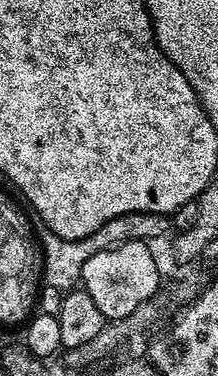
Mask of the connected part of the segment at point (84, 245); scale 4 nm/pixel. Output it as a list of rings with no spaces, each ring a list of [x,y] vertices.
[[[125,213],[121,217],[113,217],[113,221],[105,221],[101,229],[89,233],[89,237],[80,239],[62,239],[57,237],[45,224],[36,222],[34,224],[35,237],[39,242],[41,254],[43,256],[42,282],[48,287],[61,292],[72,290],[80,282],[83,266],[93,253],[101,253],[105,249],[115,247],[119,243],[128,241],[152,241],[159,239],[168,230],[172,230],[173,223],[166,215],[154,215],[153,213]]]

